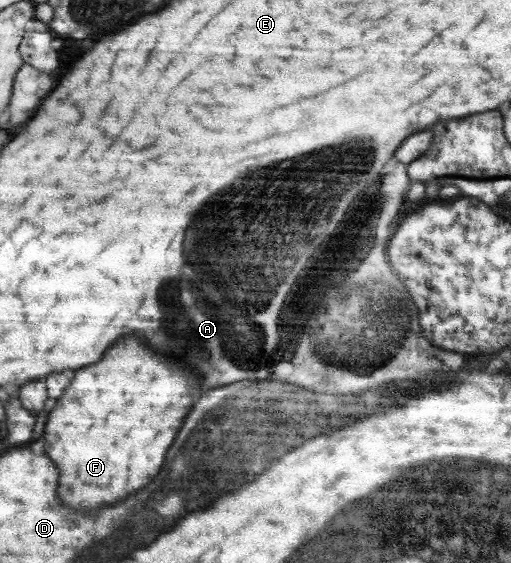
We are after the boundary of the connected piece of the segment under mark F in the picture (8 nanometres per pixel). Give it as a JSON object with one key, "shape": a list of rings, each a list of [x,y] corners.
{"shape":[[[135,337],[119,339],[119,343],[111,347],[111,357],[103,355],[101,363],[79,369],[45,427],[47,453],[55,463],[59,463],[59,471],[63,471],[63,483],[59,489],[63,491],[63,503],[67,503],[71,511],[95,513],[109,503],[123,501],[127,495],[151,483],[153,477],[159,475],[165,463],[165,453],[173,445],[197,393],[199,381],[195,375],[167,363]]]}

